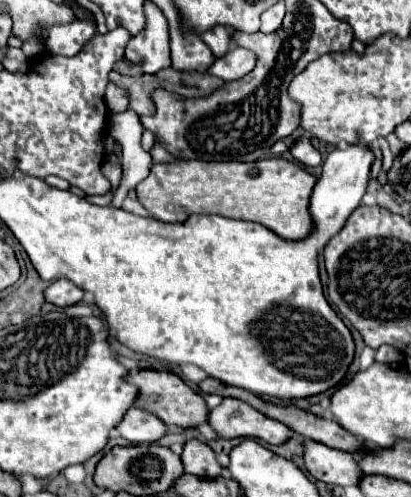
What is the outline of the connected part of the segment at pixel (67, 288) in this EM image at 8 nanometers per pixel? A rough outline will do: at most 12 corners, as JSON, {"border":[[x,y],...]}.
{"border":[[65,278],[47,288],[45,300],[55,306],[81,302],[83,290]]}

